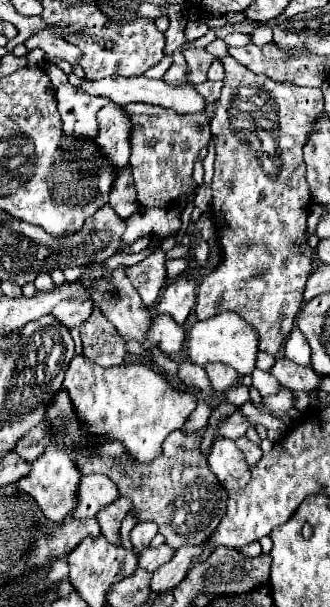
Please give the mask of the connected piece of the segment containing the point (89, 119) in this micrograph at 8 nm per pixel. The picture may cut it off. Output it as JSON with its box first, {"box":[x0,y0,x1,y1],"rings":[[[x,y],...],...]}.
{"box":[44,64,108,140],"rings":[[[46,64],[44,70],[58,92],[56,96],[58,96],[58,110],[64,122],[62,126],[64,136],[72,136],[76,140],[94,138],[98,132],[96,114],[102,106],[108,104],[108,100],[74,92],[74,86],[66,80],[66,74],[56,64]]]}

